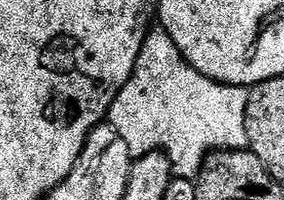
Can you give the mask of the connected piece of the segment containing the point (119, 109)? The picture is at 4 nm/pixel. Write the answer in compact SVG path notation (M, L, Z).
M156 26L142 42L134 74L114 98L107 123L130 146L133 158L163 152L172 163L173 177L195 181L209 152L248 148L244 121L247 105L245 89L229 88L198 73L182 58L170 34Z

